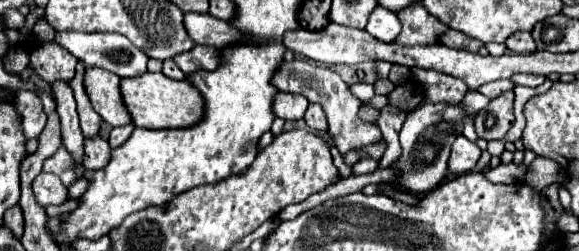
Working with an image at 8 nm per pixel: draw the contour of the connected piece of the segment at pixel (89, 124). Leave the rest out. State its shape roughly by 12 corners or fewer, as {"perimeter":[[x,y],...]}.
{"perimeter":[[78,64],[70,80],[80,114],[80,128],[86,138],[100,134],[102,118],[94,112]]}

